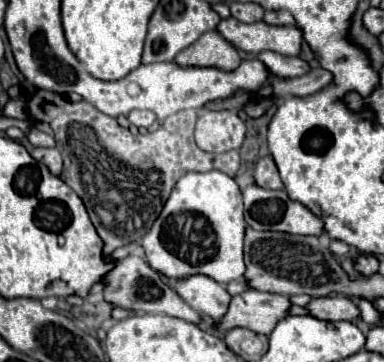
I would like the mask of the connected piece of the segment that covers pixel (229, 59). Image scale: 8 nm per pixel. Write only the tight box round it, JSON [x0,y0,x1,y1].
[175,31,241,71]

